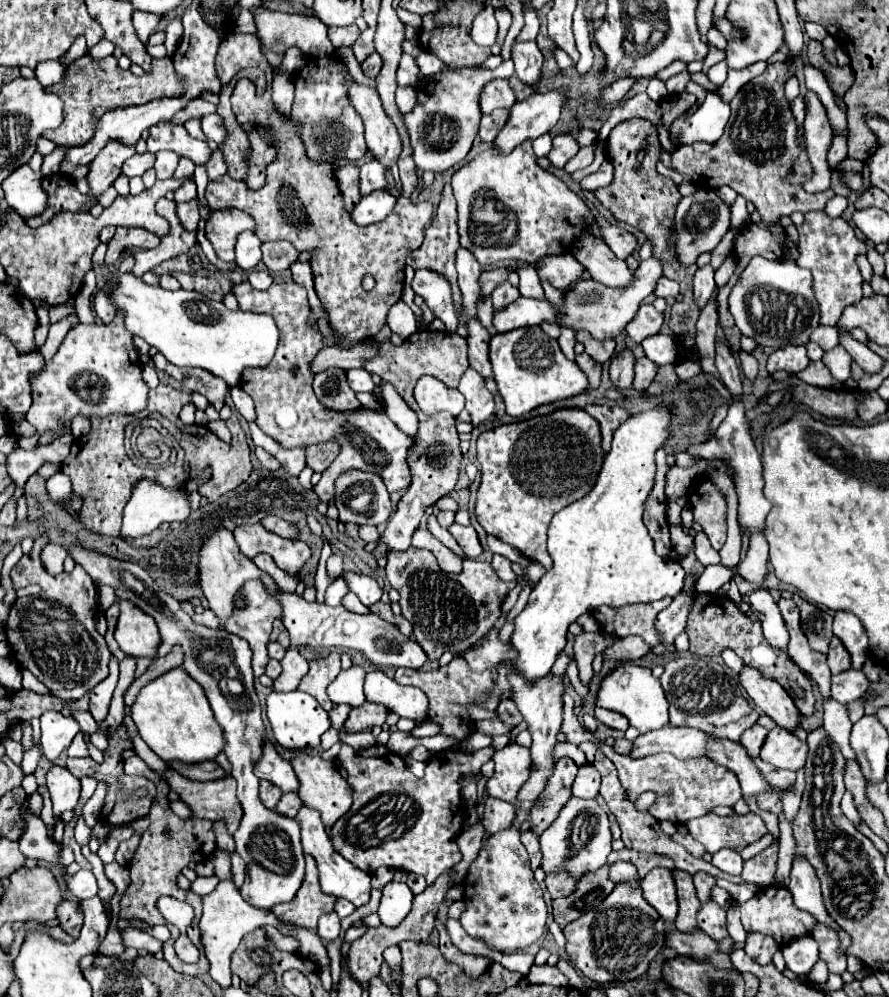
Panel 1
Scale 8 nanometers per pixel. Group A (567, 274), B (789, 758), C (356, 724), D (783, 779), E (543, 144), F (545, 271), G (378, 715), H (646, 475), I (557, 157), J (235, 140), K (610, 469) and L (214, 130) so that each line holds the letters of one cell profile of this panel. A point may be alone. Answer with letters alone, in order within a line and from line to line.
A F
B
C G
D
E
H K
I
J
L

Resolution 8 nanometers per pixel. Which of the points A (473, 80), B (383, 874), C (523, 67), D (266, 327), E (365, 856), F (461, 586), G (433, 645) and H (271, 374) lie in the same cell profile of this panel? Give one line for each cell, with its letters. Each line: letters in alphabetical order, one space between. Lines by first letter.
A
B
C
D
E
F G
H

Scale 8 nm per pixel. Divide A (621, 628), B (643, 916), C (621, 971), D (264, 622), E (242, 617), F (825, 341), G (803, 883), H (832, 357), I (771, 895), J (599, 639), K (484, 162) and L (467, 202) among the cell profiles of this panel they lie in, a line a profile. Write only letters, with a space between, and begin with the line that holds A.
A
B C
D E
F
G
H
I
J
K L

